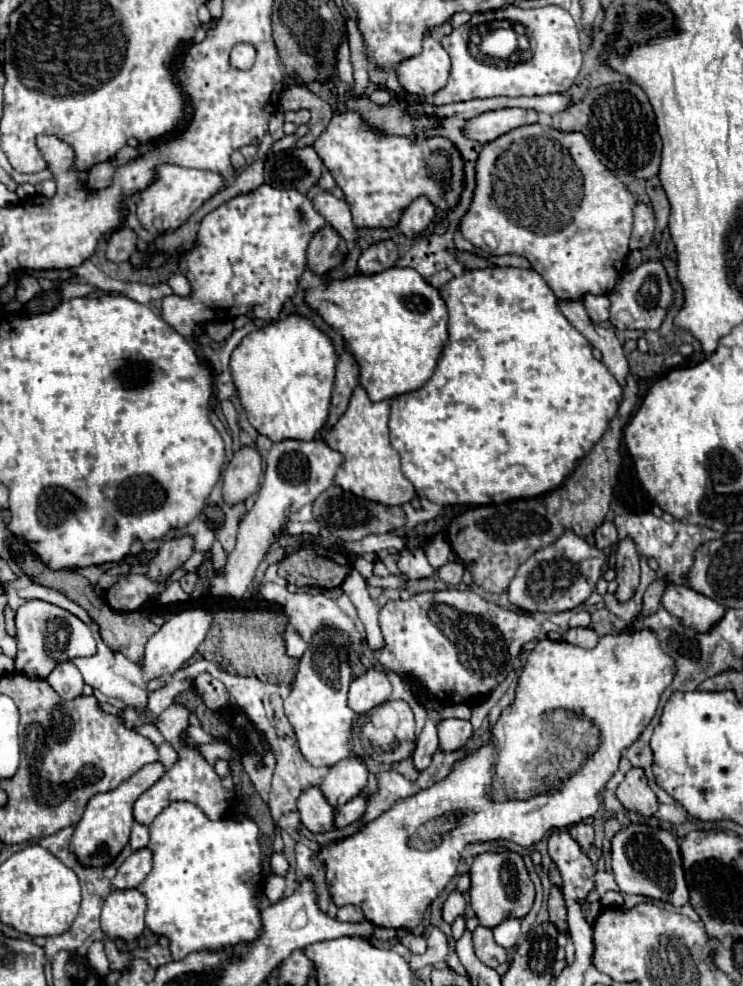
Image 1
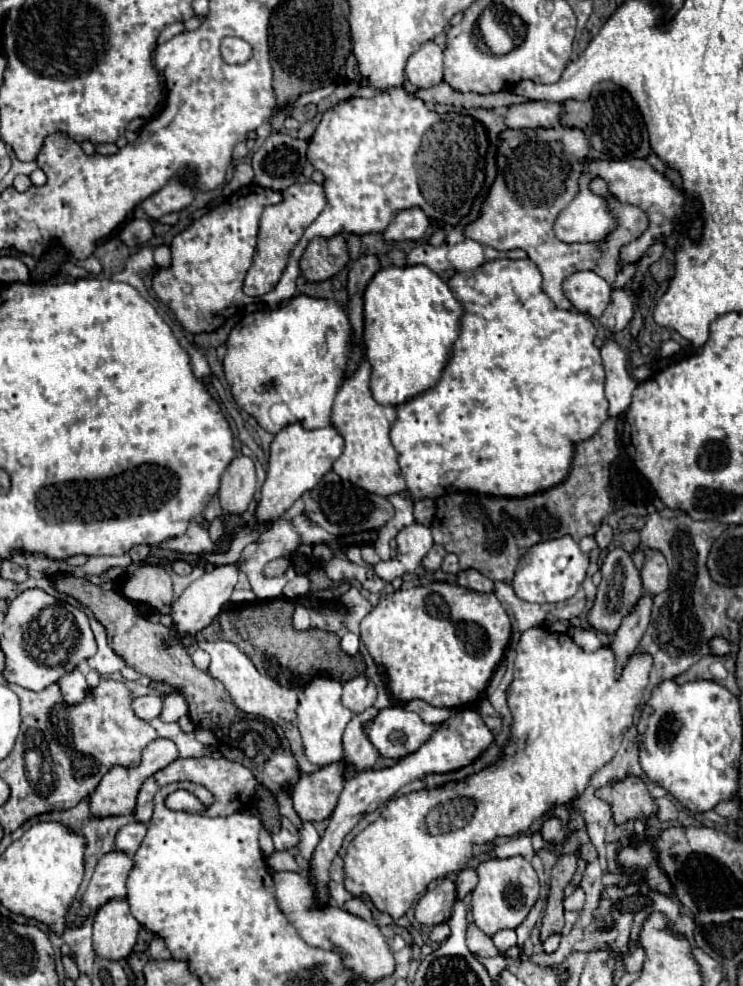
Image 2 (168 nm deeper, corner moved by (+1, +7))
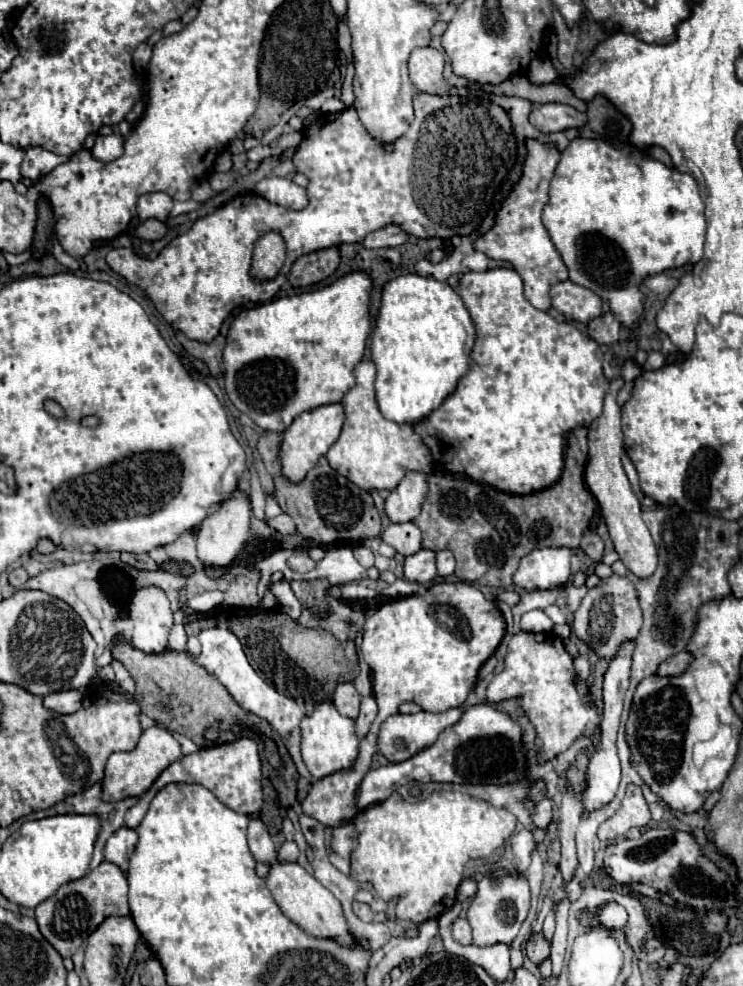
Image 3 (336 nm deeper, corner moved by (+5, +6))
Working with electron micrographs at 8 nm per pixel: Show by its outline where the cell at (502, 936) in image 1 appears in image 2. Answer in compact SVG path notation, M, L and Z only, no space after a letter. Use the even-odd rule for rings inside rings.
M501 930L501 932L497 932L497 934L493 936L493 942L495 942L497 950L503 954L505 950L509 950L511 946L517 944L517 936L515 936L513 930Z

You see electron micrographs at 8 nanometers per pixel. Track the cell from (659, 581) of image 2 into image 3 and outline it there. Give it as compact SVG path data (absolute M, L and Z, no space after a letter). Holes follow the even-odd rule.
M621 377L609 383L609 391L605 393L603 413L589 427L589 463L585 469L585 483L601 507L601 513L607 521L609 535L615 543L619 559L633 575L637 575L639 579L649 579L649 575L653 575L653 571L657 569L657 547L649 535L649 529L641 519L641 503L635 497L629 479L621 467L621 455L625 453L623 433L621 433L621 407L617 403L621 383L623 383Z

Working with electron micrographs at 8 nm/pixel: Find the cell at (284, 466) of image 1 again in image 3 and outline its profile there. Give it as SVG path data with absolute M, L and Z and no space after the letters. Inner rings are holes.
M341 403L335 405L323 405L317 407L315 411L309 413L301 413L291 427L287 427L283 431L283 441L281 441L281 451L279 451L279 459L281 459L281 475L285 475L285 479L289 479L291 483L301 483L301 479L307 477L307 473L317 465L317 461L329 451L329 447L339 439L341 435L341 427L345 421L345 413Z

